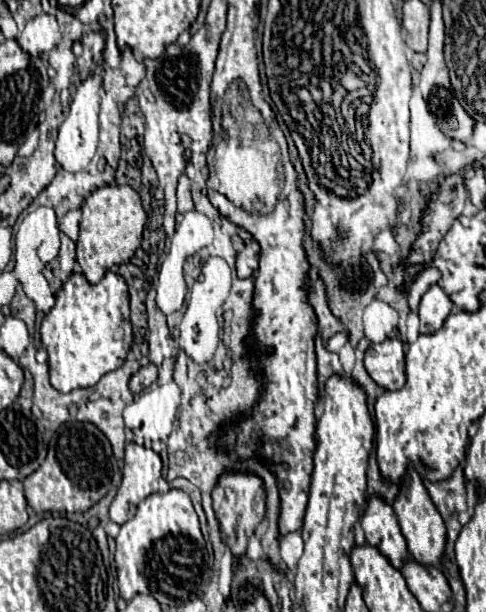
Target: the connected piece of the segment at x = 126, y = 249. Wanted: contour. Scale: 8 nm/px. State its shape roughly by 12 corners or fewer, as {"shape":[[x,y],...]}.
{"shape":[[102,186],[82,204],[76,260],[100,282],[128,262],[146,212],[130,186]]}

